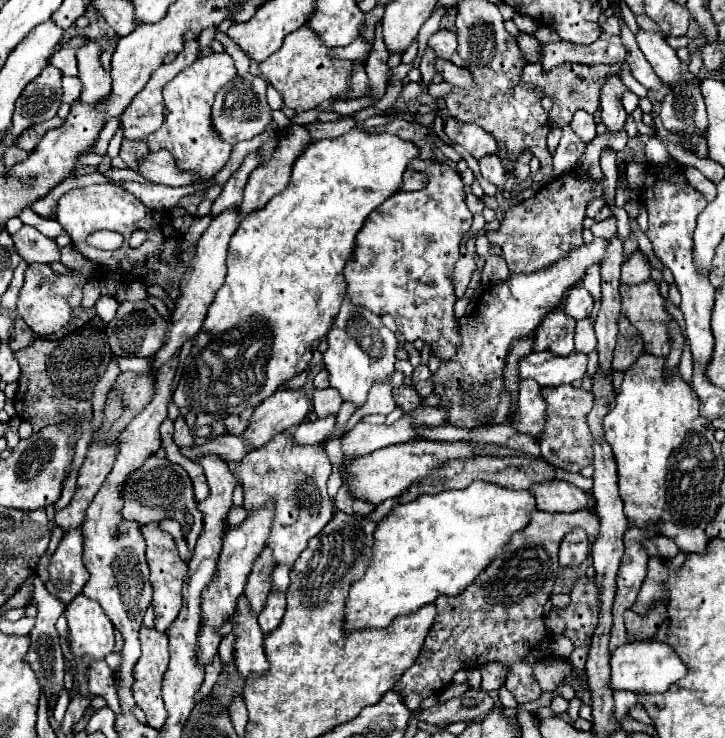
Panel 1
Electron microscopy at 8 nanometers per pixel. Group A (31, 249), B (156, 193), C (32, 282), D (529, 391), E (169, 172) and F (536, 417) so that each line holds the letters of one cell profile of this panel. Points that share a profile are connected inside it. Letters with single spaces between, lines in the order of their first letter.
A
B
C
D F
E

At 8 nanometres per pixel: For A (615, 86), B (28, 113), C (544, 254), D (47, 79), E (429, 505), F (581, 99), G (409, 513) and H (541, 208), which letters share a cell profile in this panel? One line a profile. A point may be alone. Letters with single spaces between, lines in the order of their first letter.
A
B D
C H
E G
F

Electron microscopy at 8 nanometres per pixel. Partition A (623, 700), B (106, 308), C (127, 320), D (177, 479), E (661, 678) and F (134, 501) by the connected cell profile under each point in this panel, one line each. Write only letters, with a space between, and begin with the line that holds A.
A
B
C
D F
E

